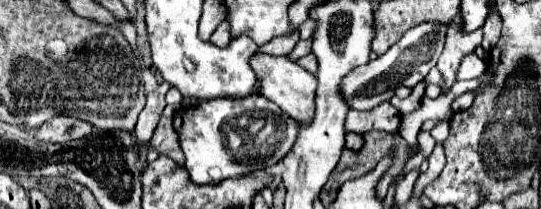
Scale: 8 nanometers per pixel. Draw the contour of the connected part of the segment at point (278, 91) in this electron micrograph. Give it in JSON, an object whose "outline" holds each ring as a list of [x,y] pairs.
{"outline":[[[253,54],[251,68],[255,70],[257,78],[261,78],[261,94],[265,98],[275,102],[299,126],[307,126],[309,122],[313,122],[317,78],[311,72],[303,70],[297,62],[291,62],[287,56],[269,56],[269,54]]]}

